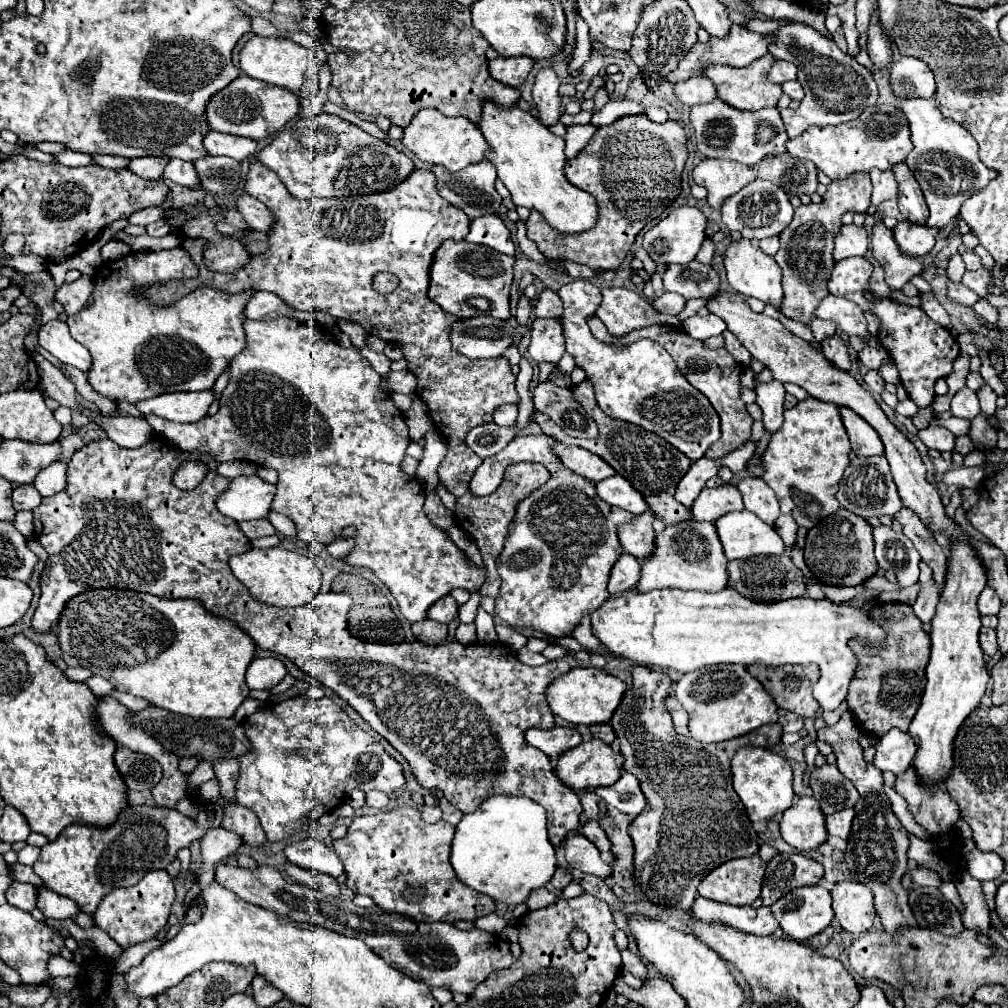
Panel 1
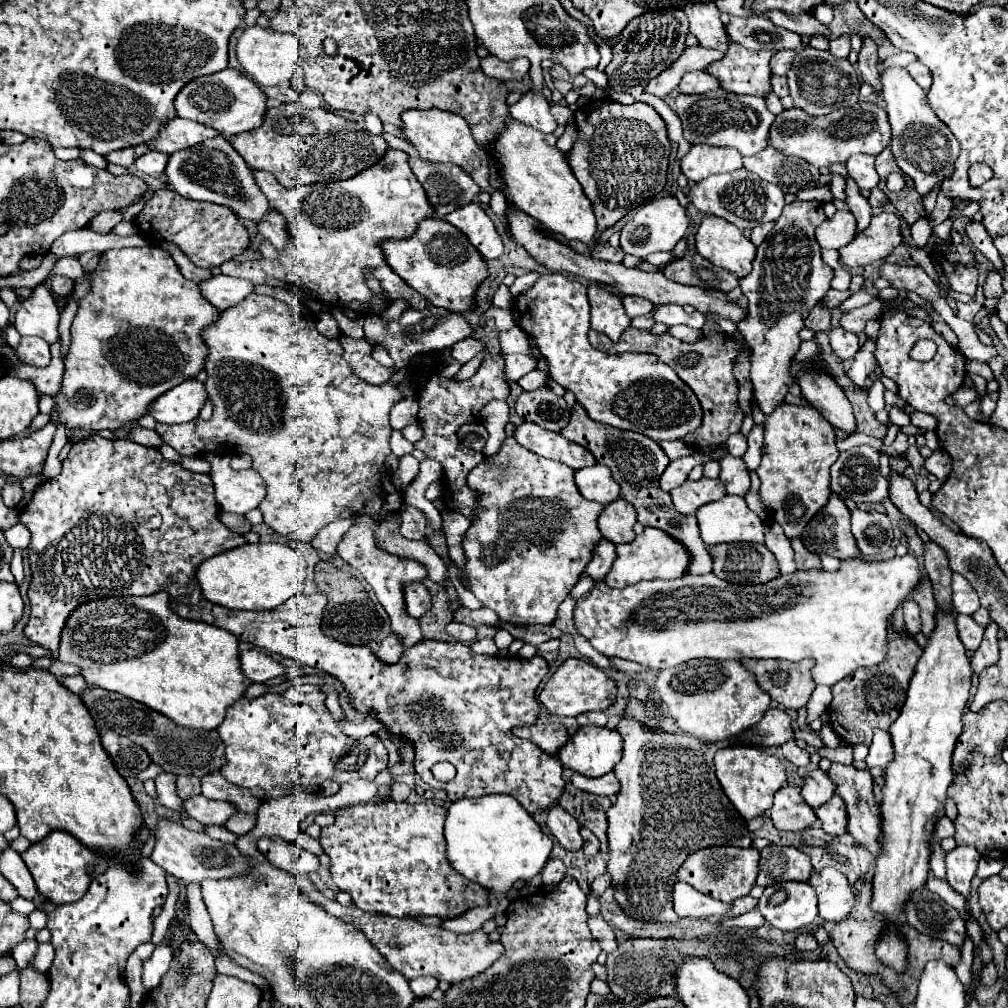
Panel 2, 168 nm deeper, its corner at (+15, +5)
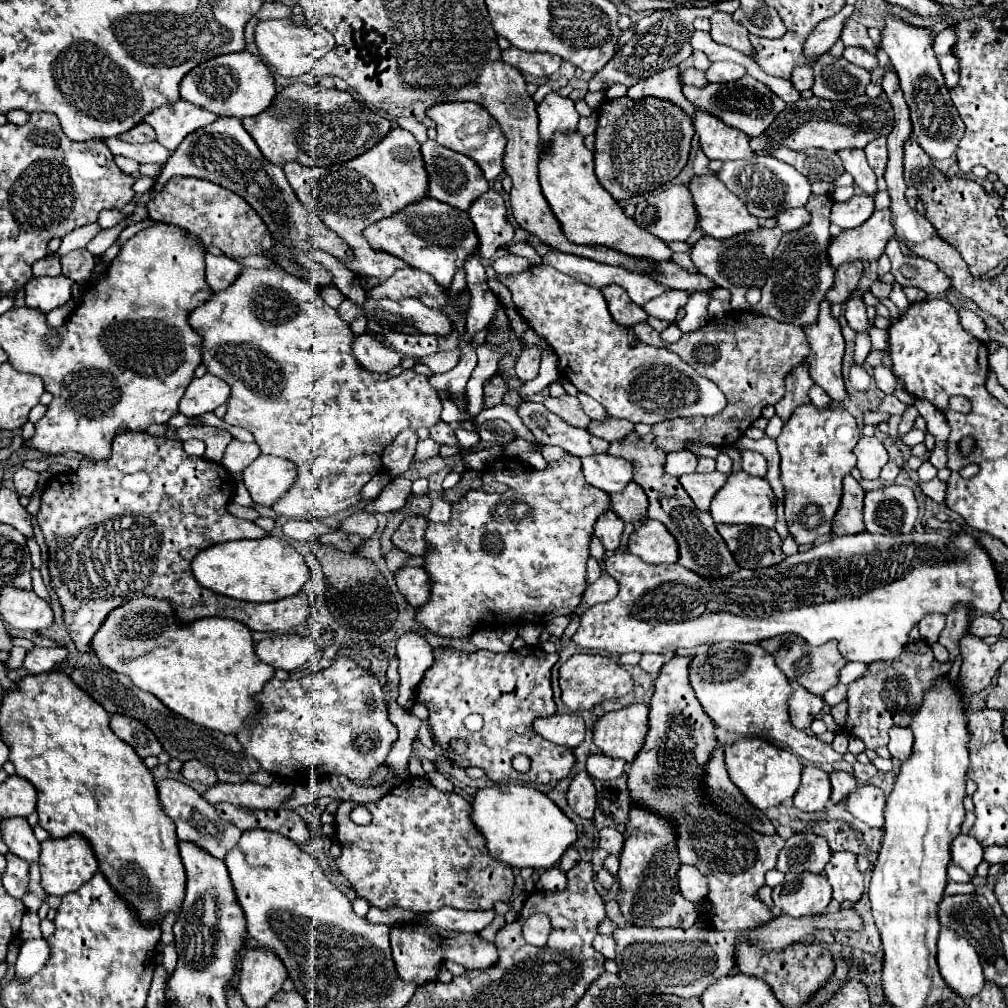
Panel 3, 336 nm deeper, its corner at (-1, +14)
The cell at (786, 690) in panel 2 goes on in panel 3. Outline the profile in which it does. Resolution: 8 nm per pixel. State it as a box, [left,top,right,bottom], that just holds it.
[760,634,848,696]

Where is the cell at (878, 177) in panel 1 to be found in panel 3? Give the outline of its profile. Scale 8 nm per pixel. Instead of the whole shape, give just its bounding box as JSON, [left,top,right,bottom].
[866,138,888,178]

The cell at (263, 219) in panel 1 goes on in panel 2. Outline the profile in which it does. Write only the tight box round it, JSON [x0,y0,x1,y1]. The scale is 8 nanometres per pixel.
[256,209,288,249]

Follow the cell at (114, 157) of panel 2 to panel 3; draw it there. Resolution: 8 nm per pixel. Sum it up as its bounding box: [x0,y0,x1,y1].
[118,122,156,144]

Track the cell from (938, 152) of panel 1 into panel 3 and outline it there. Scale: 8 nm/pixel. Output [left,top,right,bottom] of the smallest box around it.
[882,14,964,160]

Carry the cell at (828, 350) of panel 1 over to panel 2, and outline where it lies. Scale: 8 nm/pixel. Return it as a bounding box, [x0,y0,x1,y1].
[804,307,830,331]

